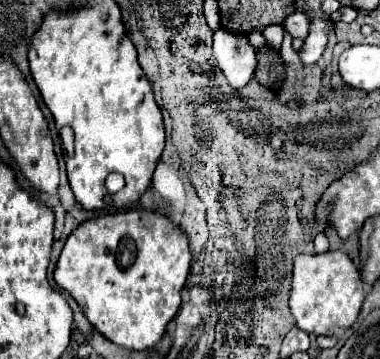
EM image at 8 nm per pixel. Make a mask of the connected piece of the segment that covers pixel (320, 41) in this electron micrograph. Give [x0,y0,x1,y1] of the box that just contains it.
[298,20,326,66]

